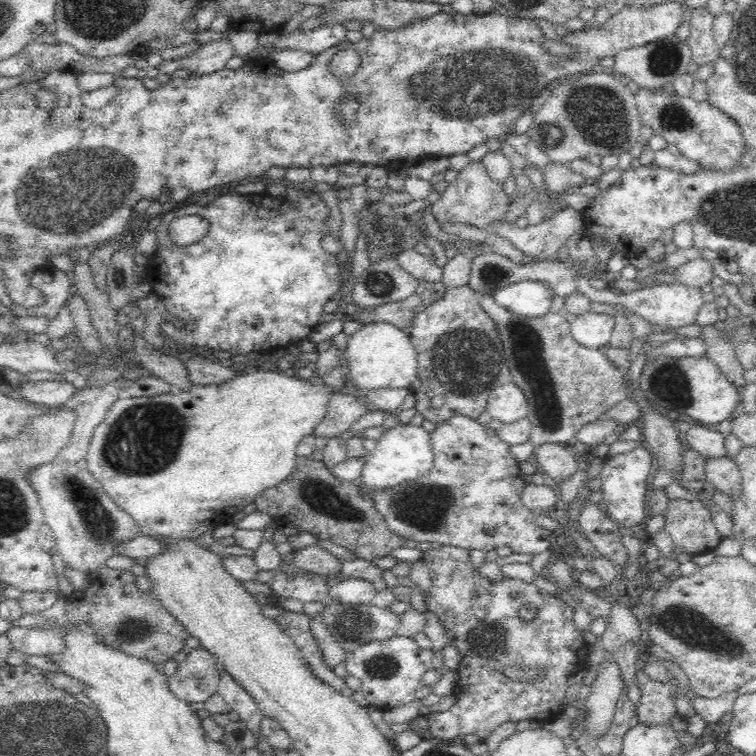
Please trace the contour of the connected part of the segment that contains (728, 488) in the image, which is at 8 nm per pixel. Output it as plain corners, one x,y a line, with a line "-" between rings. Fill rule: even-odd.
730,457
707,459
705,475
722,494
733,500
739,499
743,489
741,474

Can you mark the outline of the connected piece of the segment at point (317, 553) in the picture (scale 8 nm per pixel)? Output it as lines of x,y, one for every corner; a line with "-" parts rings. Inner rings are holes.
318,545
294,549
288,554
288,560
294,567
314,574
329,574
342,570
340,561
330,551
321,549

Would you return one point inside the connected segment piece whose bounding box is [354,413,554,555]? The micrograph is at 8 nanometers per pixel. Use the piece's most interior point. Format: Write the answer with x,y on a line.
471,498

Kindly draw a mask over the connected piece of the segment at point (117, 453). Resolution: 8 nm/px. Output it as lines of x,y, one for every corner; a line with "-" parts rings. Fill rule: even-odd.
256,368
256,370
252,370
252,372
244,371
244,374
235,374
232,379
220,382
220,383
192,383
185,387
184,389
172,388
172,390
168,390
168,392
162,392
162,394
154,394
154,396
128,396
128,397
120,397
110,408
108,414
104,417
104,420
96,426
94,429
92,438
89,442
89,449
87,452
87,463
90,469
91,474
94,474
94,478
98,480
98,482
106,488
106,492
111,496
113,501
120,507
124,512
127,512
139,526
141,526
140,533
141,534
157,534
157,536
200,536
203,532
205,532
208,527
213,528
216,525
224,524
228,518
226,518
226,512
228,515
232,514
241,514
242,509
245,506
249,506
255,500
255,498
261,494
262,491
266,489
272,488
276,486
276,484
280,484
286,476
294,470
295,462
297,459
297,446
298,443
301,442
302,439
307,436
314,435
314,431
316,430
318,424
322,422
322,419
325,418
326,413
329,411
329,402
334,394
335,390
328,386
328,384
324,384
322,380
304,380
304,378
298,378
298,376
288,376
288,374
284,374
282,370
260,370
260,368

